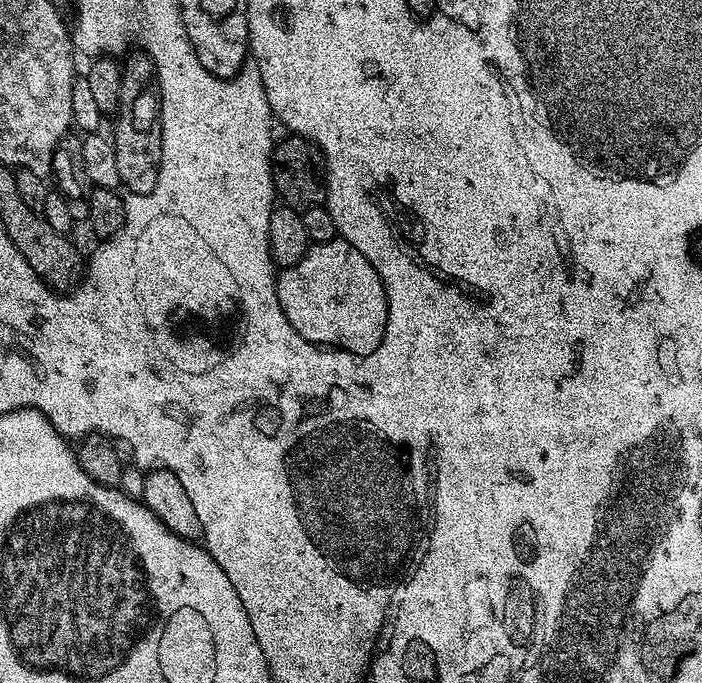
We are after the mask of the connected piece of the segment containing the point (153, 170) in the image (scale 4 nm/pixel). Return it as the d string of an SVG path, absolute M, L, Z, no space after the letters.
M143 54L129 55L128 61L123 61L122 75L120 78L120 106L115 113L116 133L111 133L112 145L116 148L118 158L118 174L121 185L132 194L150 194L152 185L160 169L160 155L162 154L162 138L160 137L160 117L154 114L154 97L157 95L156 69L152 61Z

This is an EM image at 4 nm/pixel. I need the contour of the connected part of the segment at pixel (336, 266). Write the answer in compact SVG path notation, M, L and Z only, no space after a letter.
M335 238L313 243L297 264L283 269L277 275L276 289L282 314L286 314L286 322L290 322L290 326L294 326L294 330L298 330L298 334L302 334L302 338L312 344L355 356L365 356L378 350L384 337L384 323L388 320L388 299L384 296L384 283L380 281L377 265L369 262L363 252L350 242Z

